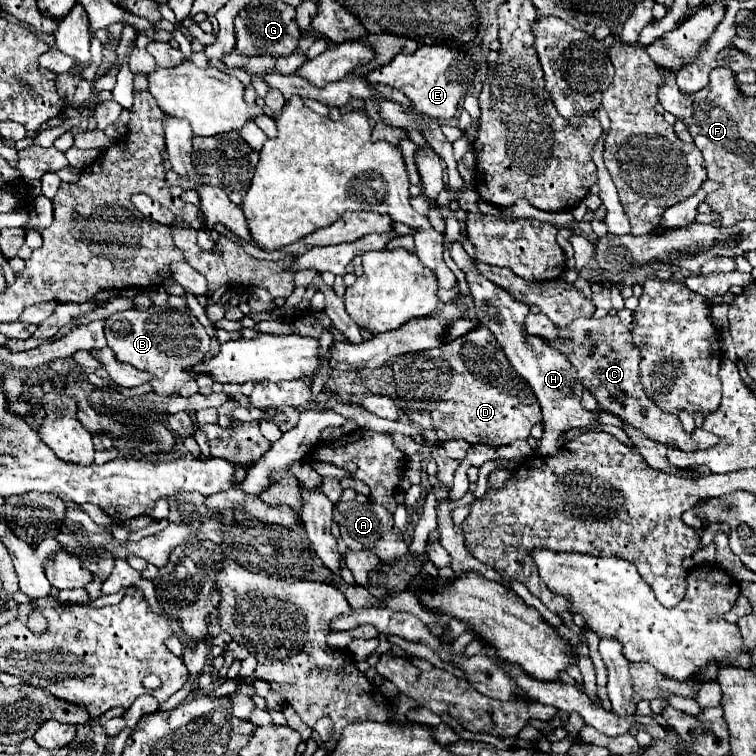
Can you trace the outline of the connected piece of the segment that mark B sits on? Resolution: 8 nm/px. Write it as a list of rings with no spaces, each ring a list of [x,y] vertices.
[[[150,306],[142,312],[116,312],[106,320],[104,332],[116,358],[142,372],[148,372],[152,376],[150,386],[160,396],[170,396],[186,382],[198,380],[200,376],[196,376],[196,372],[188,372],[188,368],[194,368],[200,360],[208,358],[210,336],[188,308]]]

